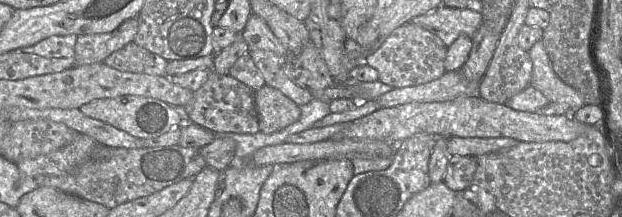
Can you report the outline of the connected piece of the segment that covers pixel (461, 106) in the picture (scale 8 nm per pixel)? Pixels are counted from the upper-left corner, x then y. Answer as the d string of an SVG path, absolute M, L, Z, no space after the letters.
M466 96L445 102L410 102L390 108L380 108L349 123L342 132L341 138L377 139L395 146L418 133L437 137L505 137L520 142L569 142L582 135L587 125L589 124L576 121L571 115L543 115L517 111L505 104L485 101L479 96Z

